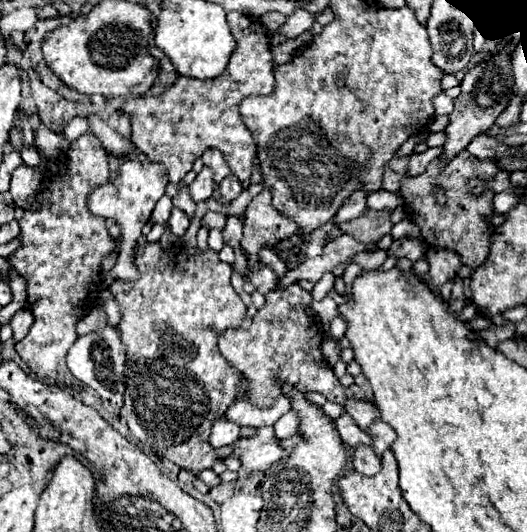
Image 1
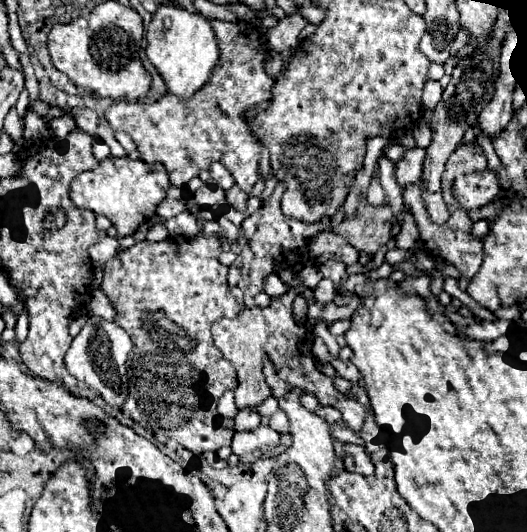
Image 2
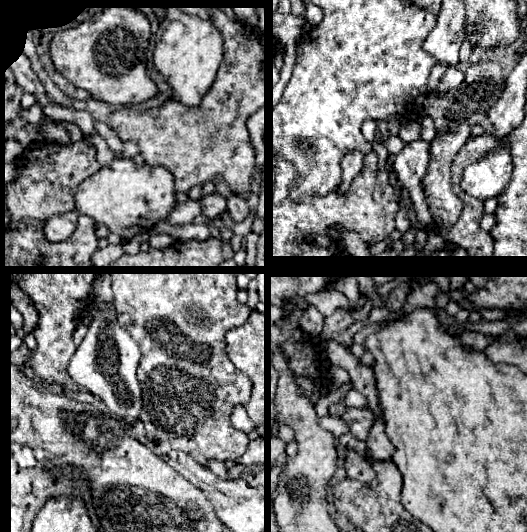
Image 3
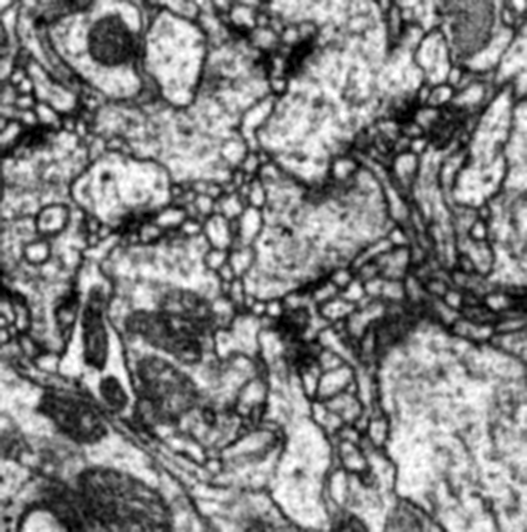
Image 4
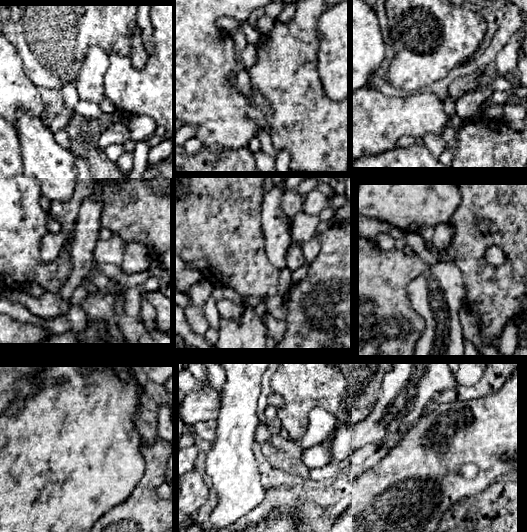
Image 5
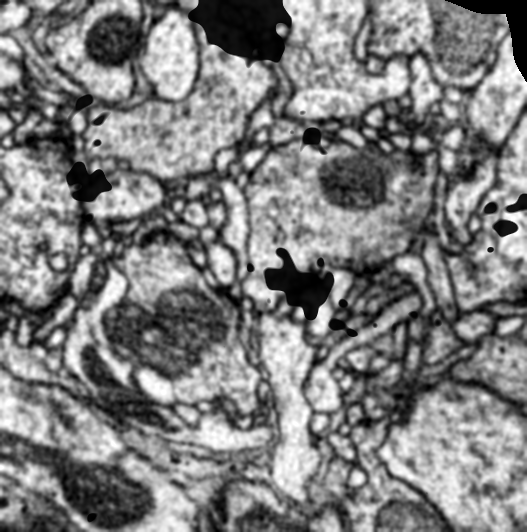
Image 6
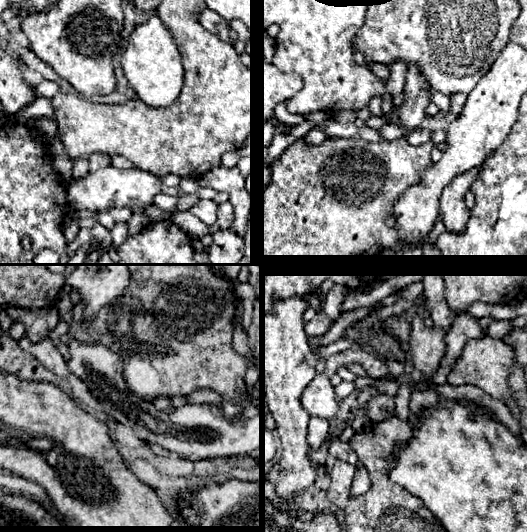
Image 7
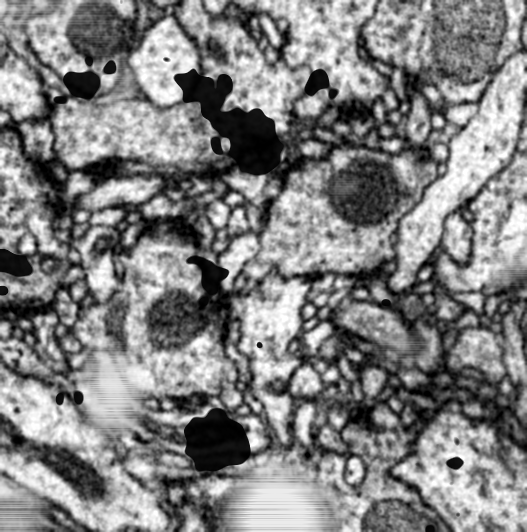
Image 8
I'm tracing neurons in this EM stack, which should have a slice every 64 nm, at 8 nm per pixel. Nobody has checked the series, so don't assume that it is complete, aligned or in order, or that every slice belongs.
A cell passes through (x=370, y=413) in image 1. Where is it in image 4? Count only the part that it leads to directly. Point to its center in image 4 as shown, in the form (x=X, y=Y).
(x=346, y=406)

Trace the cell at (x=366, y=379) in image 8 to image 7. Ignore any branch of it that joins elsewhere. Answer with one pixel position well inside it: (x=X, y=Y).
(x=381, y=406)

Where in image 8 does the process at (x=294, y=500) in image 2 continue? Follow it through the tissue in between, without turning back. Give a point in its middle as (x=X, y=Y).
(x=271, y=310)

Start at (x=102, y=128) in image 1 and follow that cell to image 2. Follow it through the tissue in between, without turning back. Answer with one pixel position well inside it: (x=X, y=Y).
(x=86, y=119)

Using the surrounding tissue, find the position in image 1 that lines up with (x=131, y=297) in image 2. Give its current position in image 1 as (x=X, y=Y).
(x=133, y=301)

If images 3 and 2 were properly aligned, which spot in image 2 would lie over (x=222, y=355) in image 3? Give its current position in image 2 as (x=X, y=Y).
(x=208, y=343)

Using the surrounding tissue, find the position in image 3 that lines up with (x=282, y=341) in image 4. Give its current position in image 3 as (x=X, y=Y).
(x=292, y=350)

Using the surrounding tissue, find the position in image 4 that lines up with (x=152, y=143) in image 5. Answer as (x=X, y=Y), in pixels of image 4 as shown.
(x=375, y=141)

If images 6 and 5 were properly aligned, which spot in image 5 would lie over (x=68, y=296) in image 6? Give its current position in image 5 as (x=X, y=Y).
(x=464, y=311)

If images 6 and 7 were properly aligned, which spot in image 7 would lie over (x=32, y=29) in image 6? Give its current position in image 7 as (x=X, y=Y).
(x=9, y=15)

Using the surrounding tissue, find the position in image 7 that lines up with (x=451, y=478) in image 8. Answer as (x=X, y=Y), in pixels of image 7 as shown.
(x=452, y=482)

